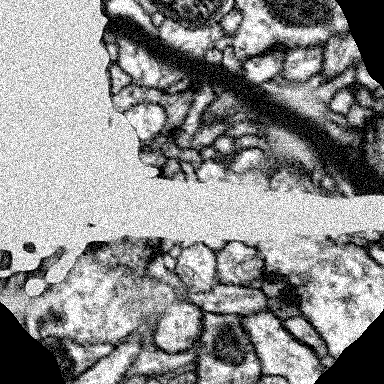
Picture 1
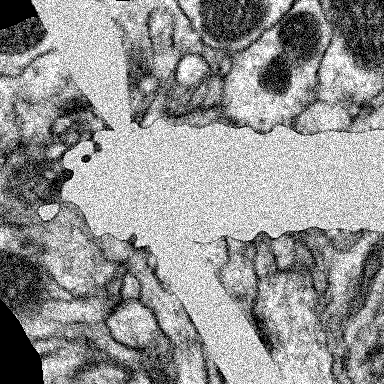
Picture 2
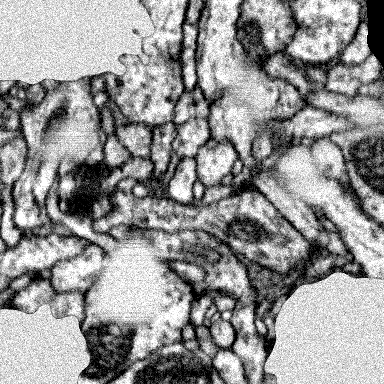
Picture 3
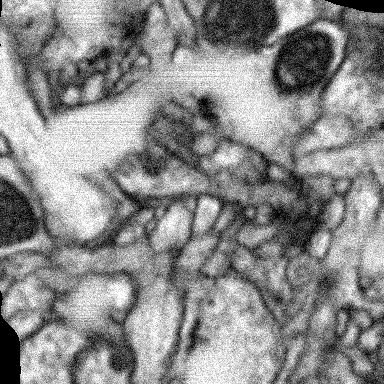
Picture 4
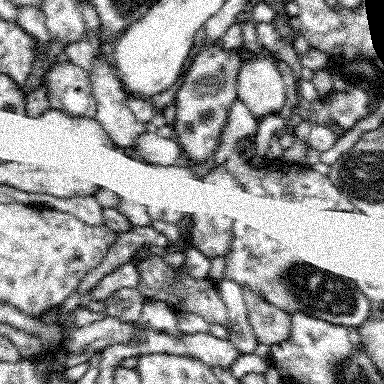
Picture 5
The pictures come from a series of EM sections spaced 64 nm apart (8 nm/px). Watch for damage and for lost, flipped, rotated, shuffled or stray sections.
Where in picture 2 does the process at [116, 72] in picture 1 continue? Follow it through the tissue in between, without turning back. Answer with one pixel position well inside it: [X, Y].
[213, 95]

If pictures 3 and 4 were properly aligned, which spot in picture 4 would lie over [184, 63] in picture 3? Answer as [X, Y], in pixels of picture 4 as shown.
[191, 335]

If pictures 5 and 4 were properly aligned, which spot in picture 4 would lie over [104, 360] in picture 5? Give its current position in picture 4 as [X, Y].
[356, 304]

